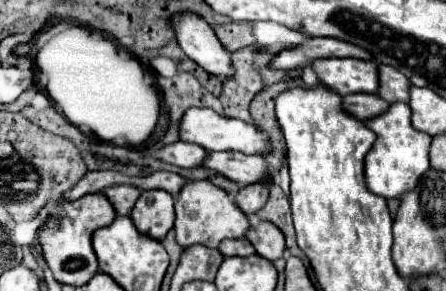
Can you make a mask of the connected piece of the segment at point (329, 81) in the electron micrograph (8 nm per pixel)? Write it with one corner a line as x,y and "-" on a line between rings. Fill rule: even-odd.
327,58
325,62
315,62
313,70
319,74
321,84
341,96
355,92
375,94
379,90
379,64
375,60

